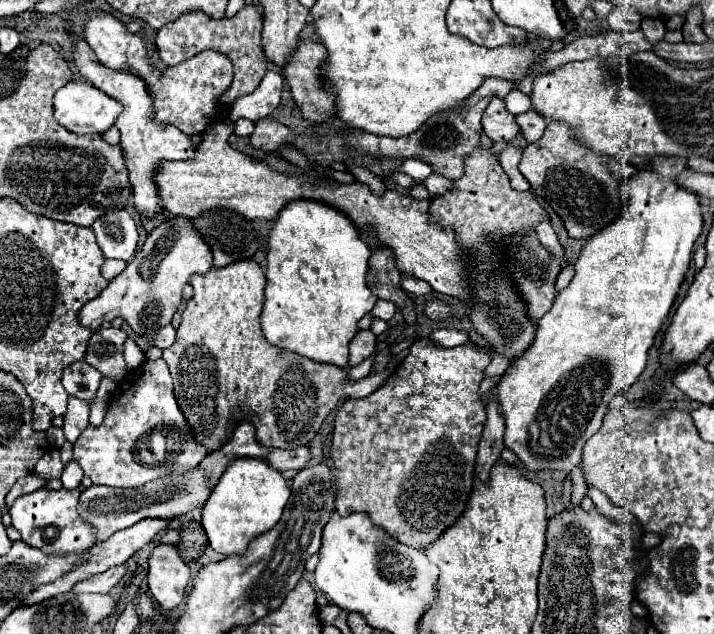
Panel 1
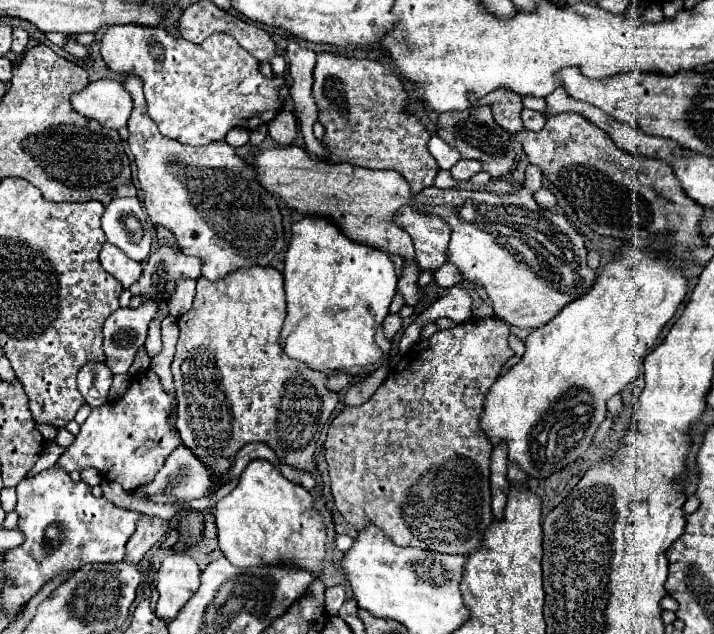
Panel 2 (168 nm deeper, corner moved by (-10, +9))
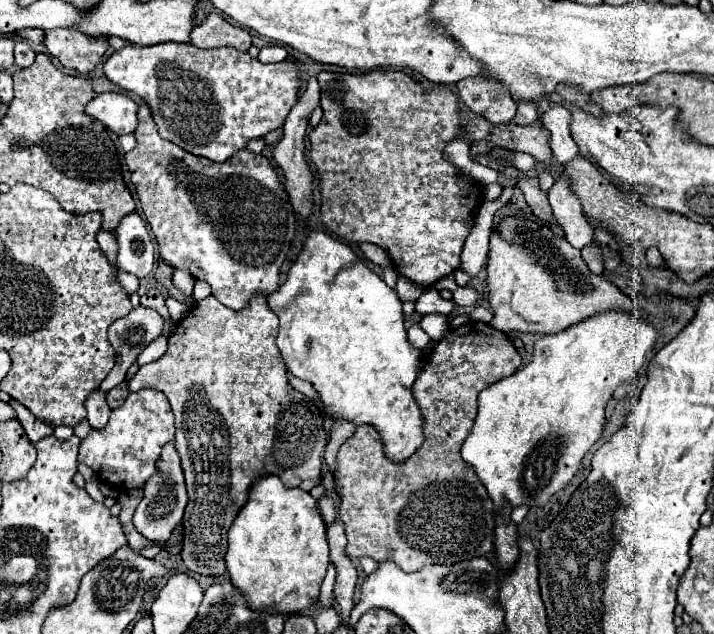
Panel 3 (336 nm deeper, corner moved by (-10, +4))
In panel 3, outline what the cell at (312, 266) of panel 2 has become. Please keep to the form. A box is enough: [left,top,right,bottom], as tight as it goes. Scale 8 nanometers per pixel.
[268,231,424,461]

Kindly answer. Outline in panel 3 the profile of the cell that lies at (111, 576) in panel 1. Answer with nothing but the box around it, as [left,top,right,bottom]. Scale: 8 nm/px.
[134,441,188,543]

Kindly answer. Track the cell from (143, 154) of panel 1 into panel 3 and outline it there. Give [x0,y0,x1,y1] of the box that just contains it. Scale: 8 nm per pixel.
[126,103,296,309]

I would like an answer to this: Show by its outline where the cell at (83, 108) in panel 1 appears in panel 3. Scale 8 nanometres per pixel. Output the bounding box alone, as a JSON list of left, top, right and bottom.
[86,93,138,135]

